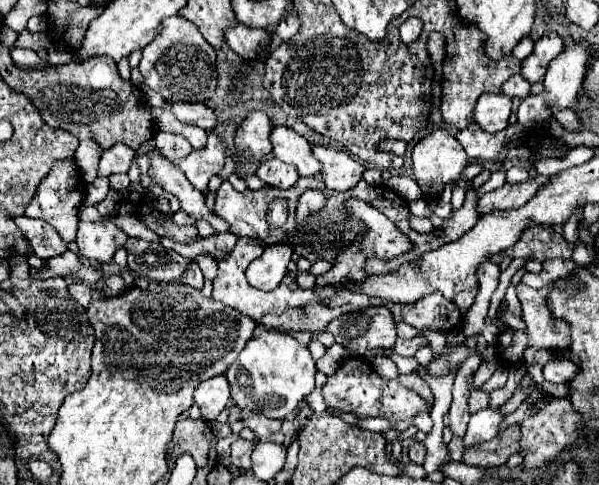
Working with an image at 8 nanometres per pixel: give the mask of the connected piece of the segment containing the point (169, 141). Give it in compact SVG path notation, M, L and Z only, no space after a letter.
M158 133L154 137L156 147L162 151L162 155L170 161L180 161L184 157L188 157L188 153L192 151L190 143L182 137L182 135L172 135L172 133Z

